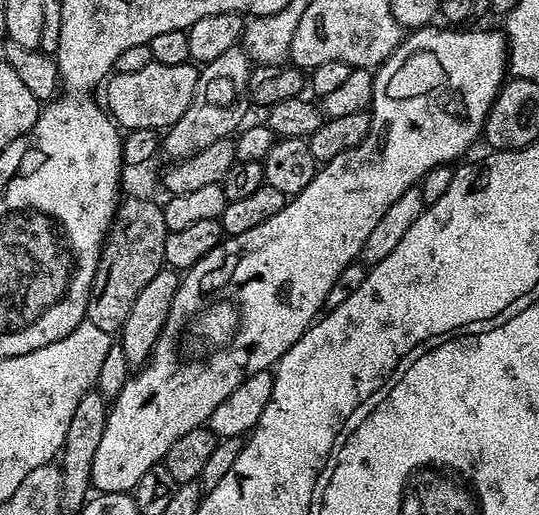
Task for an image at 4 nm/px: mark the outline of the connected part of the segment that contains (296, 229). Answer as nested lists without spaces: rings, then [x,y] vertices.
[[[431,25],[411,30],[398,44],[397,49],[373,72],[374,97],[370,100],[368,108],[370,132],[360,145],[332,157],[332,161],[321,164],[318,172],[312,177],[312,181],[308,181],[308,186],[300,189],[298,195],[287,201],[284,209],[280,209],[280,213],[276,213],[276,217],[268,217],[268,221],[264,221],[264,225],[256,225],[256,229],[248,229],[248,233],[223,238],[222,242],[216,245],[216,249],[212,249],[212,253],[200,257],[200,261],[196,265],[192,265],[190,270],[179,278],[176,297],[172,297],[172,305],[168,309],[168,321],[164,323],[164,329],[160,333],[156,345],[150,350],[149,359],[133,372],[132,377],[124,385],[124,389],[120,389],[118,396],[109,404],[110,412],[106,418],[104,433],[101,435],[100,445],[96,449],[96,457],[92,457],[90,482],[95,492],[133,492],[140,477],[144,477],[144,473],[148,473],[148,469],[152,469],[152,465],[163,462],[168,449],[172,449],[172,445],[176,445],[176,441],[180,441],[180,437],[184,437],[184,433],[209,424],[216,405],[220,405],[220,401],[224,401],[224,397],[228,397],[228,393],[232,393],[232,389],[236,389],[236,385],[248,381],[248,377],[252,377],[252,373],[270,371],[278,360],[284,357],[284,353],[288,353],[288,349],[292,349],[292,345],[296,345],[296,341],[300,341],[300,337],[309,329],[310,324],[319,318],[320,312],[326,305],[328,289],[332,289],[332,285],[336,285],[340,273],[344,273],[346,266],[361,256],[362,246],[368,241],[368,233],[372,233],[372,229],[376,229],[376,224],[380,221],[380,217],[384,217],[384,212],[391,207],[392,201],[396,201],[396,197],[400,197],[400,193],[404,193],[409,187],[418,187],[428,173],[428,169],[432,169],[436,165],[453,164],[455,162],[453,159],[461,160],[463,158],[461,155],[477,139],[479,142],[486,126],[486,114],[490,112],[492,101],[498,95],[498,91],[502,88],[508,75],[508,48],[505,34],[501,30],[458,31],[462,29],[448,29],[452,31],[445,31],[444,28],[438,26]]]

